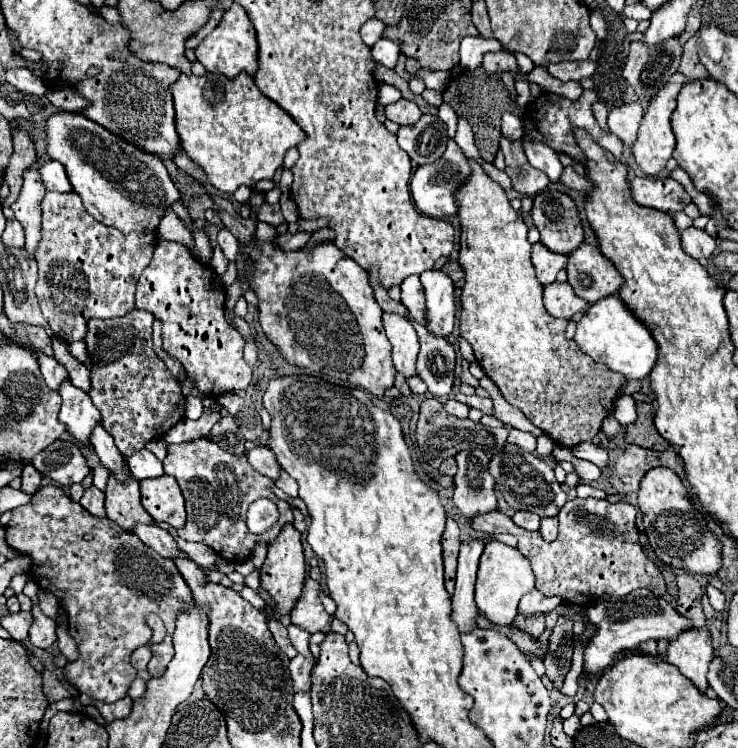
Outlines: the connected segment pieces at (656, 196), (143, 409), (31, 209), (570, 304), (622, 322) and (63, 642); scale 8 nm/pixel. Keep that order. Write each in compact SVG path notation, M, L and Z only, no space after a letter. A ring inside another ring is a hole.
M634 177L630 181L632 199L638 205L654 207L660 211L682 211L690 203L690 195L684 191L684 187L670 179L650 179L650 177Z
M134 309L124 317L90 319L86 345L94 361L92 403L102 413L102 425L114 437L118 451L128 459L150 439L162 437L184 417L184 395L164 361L152 349L154 315ZM182 399L182 413L176 413Z
M34 165L32 169L28 169L24 173L24 185L20 191L18 201L12 205L14 217L22 223L24 231L26 231L26 251L30 257L34 257L40 237L42 237L42 211L40 211L40 203L46 195L46 189L40 181L38 175L38 165Z
M554 281L544 287L544 307L550 315L562 317L562 319L572 319L578 311L582 311L588 303L580 299L570 283L560 283Z
M610 295L590 305L588 313L578 321L574 341L594 361L602 361L626 379L644 379L658 361L658 343L652 337L650 329L616 295Z
M56 621L56 635L58 635L58 649L60 649L60 653L66 655L68 661L74 661L74 659L76 659L76 643L74 643L74 639L68 635L64 623L58 623L58 621Z

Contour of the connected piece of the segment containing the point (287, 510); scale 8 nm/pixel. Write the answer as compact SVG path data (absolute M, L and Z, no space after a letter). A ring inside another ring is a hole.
M208 437L178 443L178 445L168 445L164 471L166 475L176 477L182 495L186 499L188 521L182 529L178 529L180 539L198 541L198 543L204 541L208 547L212 547L220 557L228 561L246 561L258 543L272 543L288 523L290 525L294 523L292 505L284 499L278 499L272 491L274 481L254 471L248 465L246 455L226 453ZM260 497L268 497L278 505L280 519L274 525L274 529L270 529L268 533L254 535L246 527L246 509L252 501Z

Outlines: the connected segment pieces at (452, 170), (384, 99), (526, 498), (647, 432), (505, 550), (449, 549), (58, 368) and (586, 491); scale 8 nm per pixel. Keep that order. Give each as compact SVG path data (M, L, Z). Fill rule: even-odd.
M448 139L448 147L440 159L436 159L432 165L422 165L416 169L412 183L410 183L410 193L412 193L414 205L418 207L420 213L424 213L428 217L442 219L448 215L456 215L458 201L454 195L468 181L470 173L472 173L472 169L470 169L470 163L466 161L466 155L462 153L462 149L458 147L458 143L454 139Z
M380 85L380 89L378 89L378 103L380 105L388 105L392 101L398 101L400 97L402 97L400 91L392 85Z
M506 443L488 463L490 475L496 481L496 489L504 495L506 503L516 511L534 511L540 517L554 517L566 503L566 493L554 477L554 469L536 453L528 453L514 443Z
M638 403L638 419L626 427L624 441L642 445L646 449L668 449L668 443L660 437L654 427L654 405L652 403Z
M492 541L484 547L476 581L476 605L486 619L502 627L512 625L520 599L534 589L536 589L536 575L530 567L530 561L526 561L526 557L518 549L498 541Z
M448 515L446 517L446 529L444 529L444 535L442 535L444 577L446 577L448 593L452 593L452 589L454 589L458 549L460 549L460 529L458 529L458 523Z
M32 351L38 359L38 365L40 365L40 371L42 371L42 377L46 381L46 385L50 389L58 389L58 383L62 383L62 379L66 379L68 371L62 363L58 363L54 357L48 357L44 355L42 351Z
M578 485L576 487L576 493L578 497L586 499L586 497L596 497L596 499L606 499L606 491L598 489L598 487L592 487L592 485Z

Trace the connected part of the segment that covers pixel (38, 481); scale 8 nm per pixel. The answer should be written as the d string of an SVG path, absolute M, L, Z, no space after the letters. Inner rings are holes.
M26 463L22 469L22 491L24 493L36 493L42 485L42 475L36 471L36 467L32 463Z

